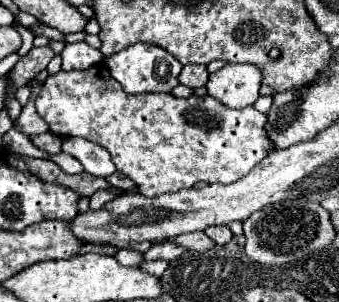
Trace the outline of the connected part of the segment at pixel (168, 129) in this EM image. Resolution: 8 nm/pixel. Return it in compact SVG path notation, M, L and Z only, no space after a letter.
M92 66L86 70L60 70L48 76L36 98L38 114L50 124L56 136L80 136L94 144L106 148L112 156L116 170L132 178L142 196L154 198L166 192L178 192L182 188L192 188L198 182L206 184L230 184L246 176L260 160L270 154L272 142L268 142L264 122L266 114L258 112L254 106L244 110L226 108L212 96L176 98L172 94L138 94L130 96L122 86L110 76L106 66Z

